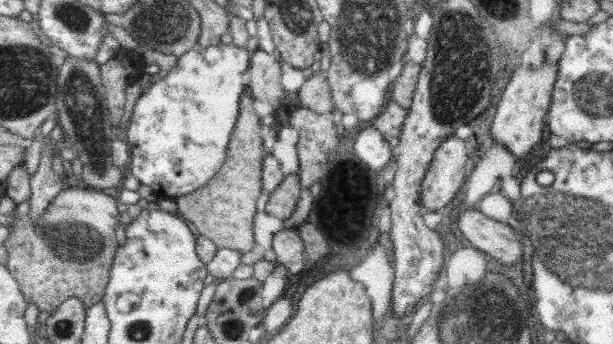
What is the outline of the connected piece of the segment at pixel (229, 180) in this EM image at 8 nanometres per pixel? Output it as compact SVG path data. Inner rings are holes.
M242 95L237 122L231 133L227 156L218 173L208 183L186 195L175 198L178 215L194 224L200 235L211 239L217 248L227 247L247 252L255 245L254 218L257 200L263 197L261 169L266 152L263 146L265 128L254 112L250 95Z

